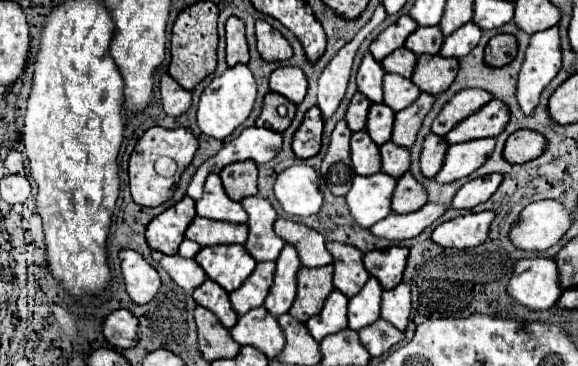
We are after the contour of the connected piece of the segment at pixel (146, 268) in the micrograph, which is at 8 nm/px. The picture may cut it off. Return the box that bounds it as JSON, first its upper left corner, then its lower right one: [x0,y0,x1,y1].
[119,250,161,304]

